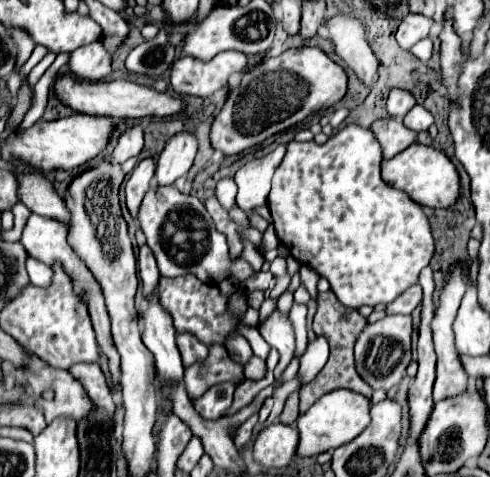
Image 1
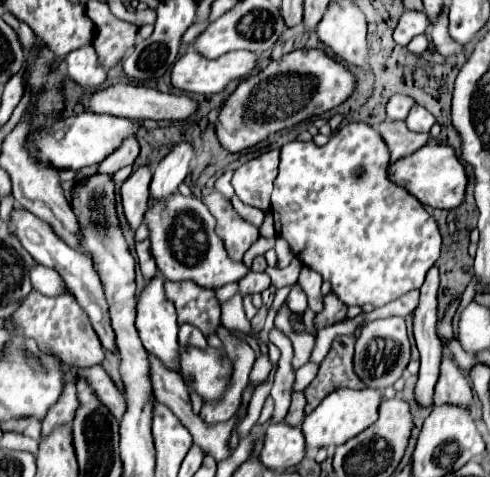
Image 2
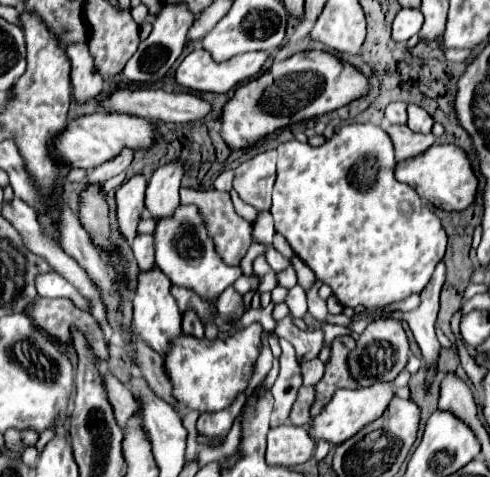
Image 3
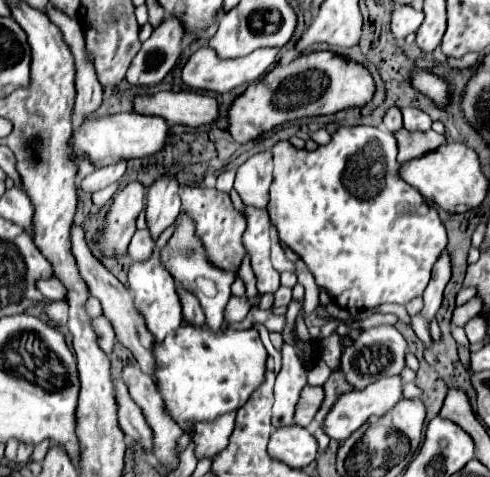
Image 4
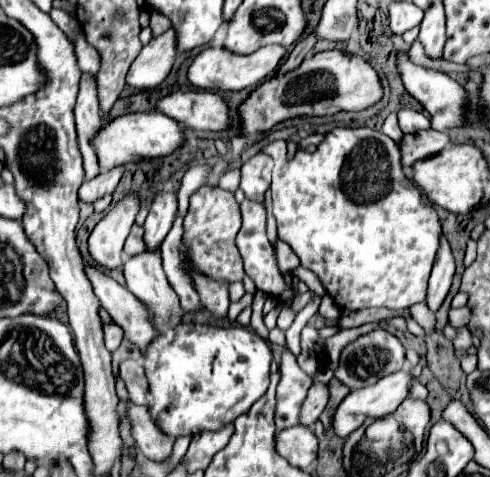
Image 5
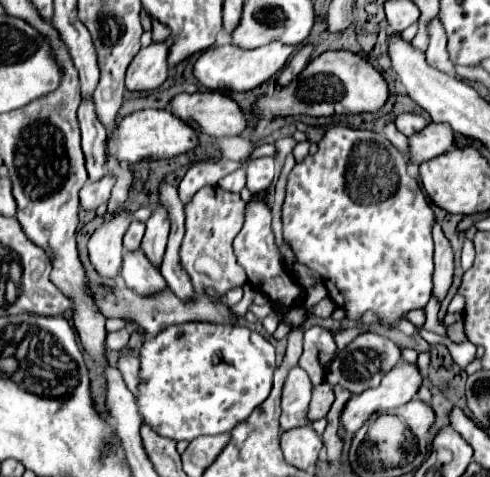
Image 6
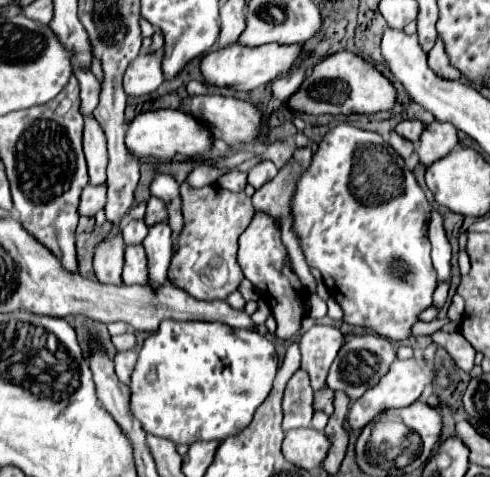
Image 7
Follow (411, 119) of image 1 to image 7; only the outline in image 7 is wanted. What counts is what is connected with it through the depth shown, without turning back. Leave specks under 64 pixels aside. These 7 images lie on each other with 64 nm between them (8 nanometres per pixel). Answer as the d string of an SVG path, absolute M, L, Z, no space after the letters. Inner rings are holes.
M402 120L396 126L396 132L412 142L416 142L420 138L420 132L424 130L424 124L420 120Z

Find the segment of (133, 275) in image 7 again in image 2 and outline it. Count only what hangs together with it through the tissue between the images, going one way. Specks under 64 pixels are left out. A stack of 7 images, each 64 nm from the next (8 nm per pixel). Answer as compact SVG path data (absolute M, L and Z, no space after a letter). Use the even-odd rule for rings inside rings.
M154 276L154 280L150 280L142 292L142 296L138 298L136 304L138 316L136 316L136 328L140 332L140 340L144 344L144 348L154 354L168 370L180 372L180 348L178 348L178 324L176 324L176 310L172 308L172 302L166 300L164 296L164 278L162 276Z

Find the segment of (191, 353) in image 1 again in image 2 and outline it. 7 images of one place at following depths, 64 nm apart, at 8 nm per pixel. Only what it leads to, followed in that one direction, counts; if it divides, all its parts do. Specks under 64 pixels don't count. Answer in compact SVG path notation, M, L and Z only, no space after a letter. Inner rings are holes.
M188 324L180 326L180 336L178 336L180 348L198 348L198 350L206 350L206 338L202 336L202 332L198 328L192 328Z

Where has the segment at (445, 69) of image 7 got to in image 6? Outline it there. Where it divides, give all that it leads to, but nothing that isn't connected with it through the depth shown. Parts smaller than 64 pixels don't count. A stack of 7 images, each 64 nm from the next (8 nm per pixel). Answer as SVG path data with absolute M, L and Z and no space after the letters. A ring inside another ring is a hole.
M438 16L428 22L428 36L430 36L430 44L426 50L428 64L440 68L442 72L454 74L454 64L448 60L448 52L446 52L446 32Z

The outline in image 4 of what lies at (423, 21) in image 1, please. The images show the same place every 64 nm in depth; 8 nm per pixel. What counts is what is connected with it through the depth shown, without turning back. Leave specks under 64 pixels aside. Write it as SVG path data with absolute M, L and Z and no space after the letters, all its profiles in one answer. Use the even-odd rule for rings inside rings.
M398 6L392 12L392 34L394 38L406 38L414 34L424 20L424 12L418 6Z

